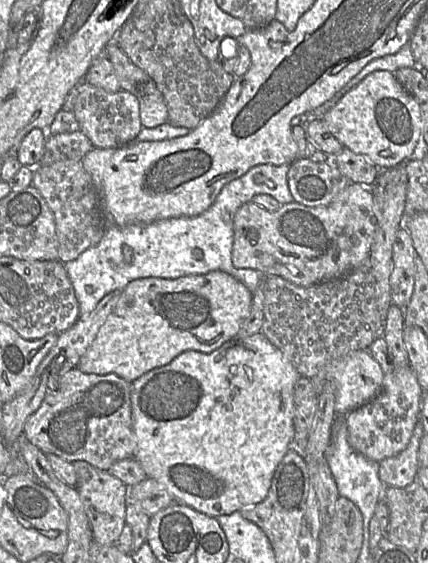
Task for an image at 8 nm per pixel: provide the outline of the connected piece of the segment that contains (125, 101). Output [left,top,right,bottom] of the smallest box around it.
[73,81,142,148]

